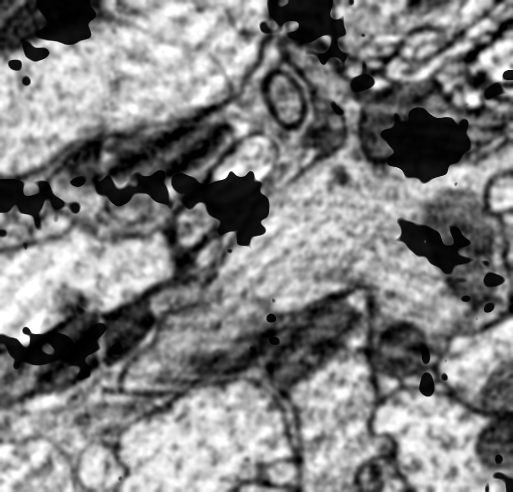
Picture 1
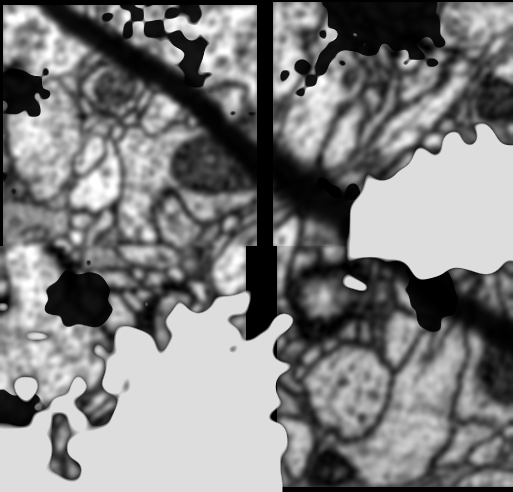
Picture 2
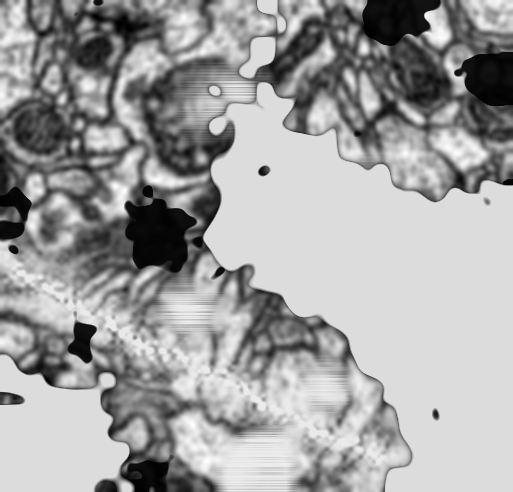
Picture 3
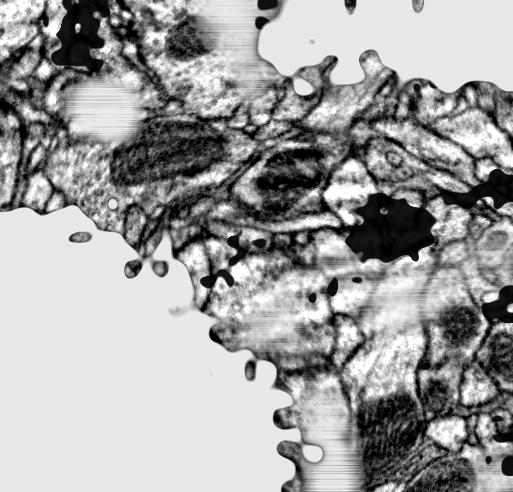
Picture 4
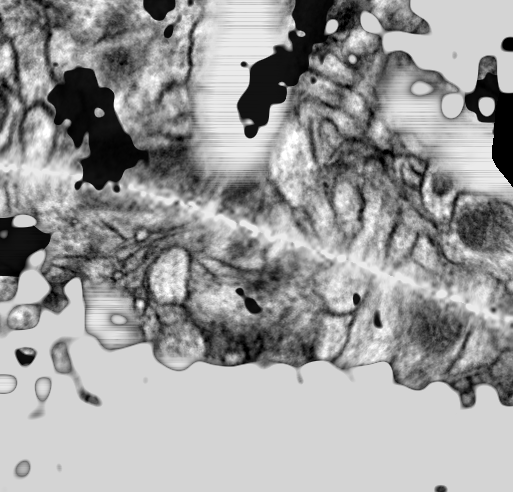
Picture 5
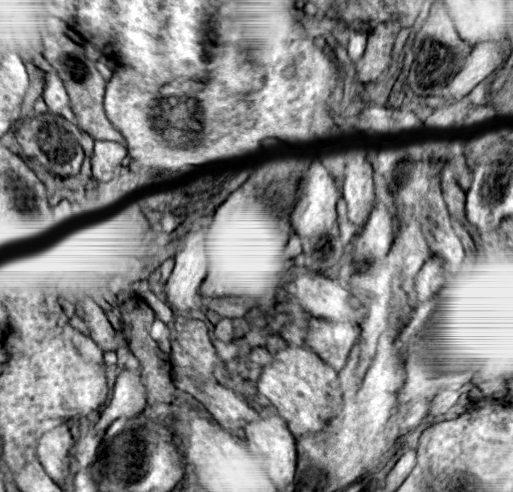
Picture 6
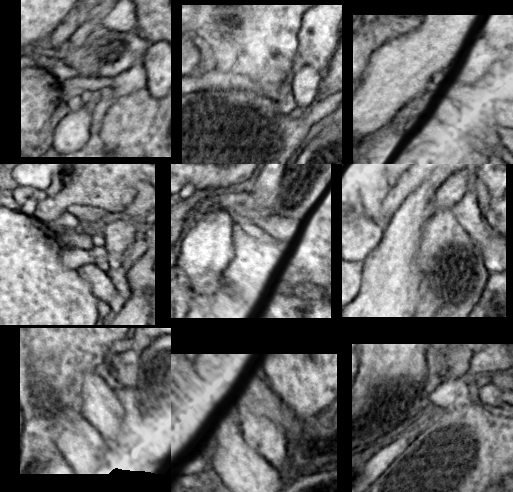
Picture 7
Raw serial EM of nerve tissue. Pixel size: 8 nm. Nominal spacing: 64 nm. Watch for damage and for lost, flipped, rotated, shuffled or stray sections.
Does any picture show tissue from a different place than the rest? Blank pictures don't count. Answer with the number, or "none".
1

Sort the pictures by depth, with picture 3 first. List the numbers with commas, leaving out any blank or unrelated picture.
3, 6, 2, 5, 7, 4

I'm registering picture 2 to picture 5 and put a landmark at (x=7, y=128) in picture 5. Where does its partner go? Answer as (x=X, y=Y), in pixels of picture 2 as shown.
(x=134, y=101)

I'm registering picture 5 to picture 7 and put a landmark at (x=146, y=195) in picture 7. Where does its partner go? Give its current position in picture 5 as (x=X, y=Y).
(x=110, y=239)

